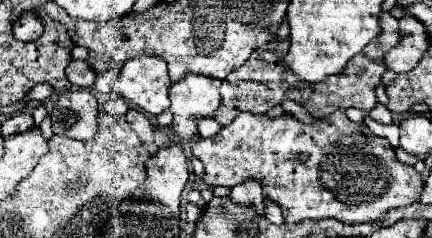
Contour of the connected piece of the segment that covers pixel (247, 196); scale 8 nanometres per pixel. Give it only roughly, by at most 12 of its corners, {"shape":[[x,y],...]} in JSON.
{"shape":[[248,179],[232,187],[230,199],[264,213],[260,183]]}

